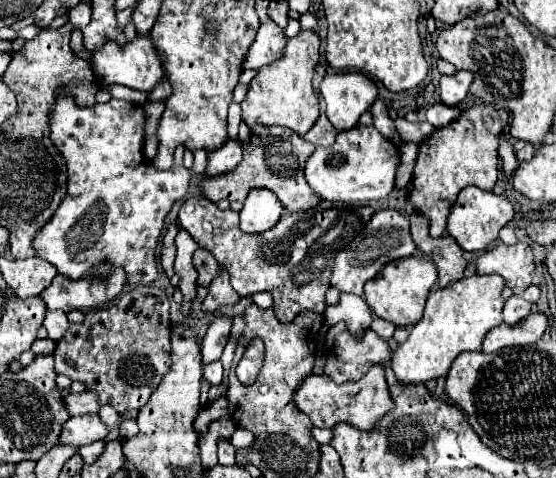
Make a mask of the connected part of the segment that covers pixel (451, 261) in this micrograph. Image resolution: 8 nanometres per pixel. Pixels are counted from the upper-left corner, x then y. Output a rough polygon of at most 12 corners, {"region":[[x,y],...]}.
{"region":[[413,213],[411,237],[439,271],[439,287],[463,277],[467,261],[451,235],[433,239],[429,219]]}

